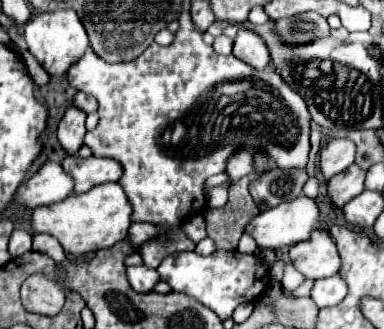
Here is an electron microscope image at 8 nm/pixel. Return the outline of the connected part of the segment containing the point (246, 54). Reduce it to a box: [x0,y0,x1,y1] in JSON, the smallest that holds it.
[233,28,271,68]

